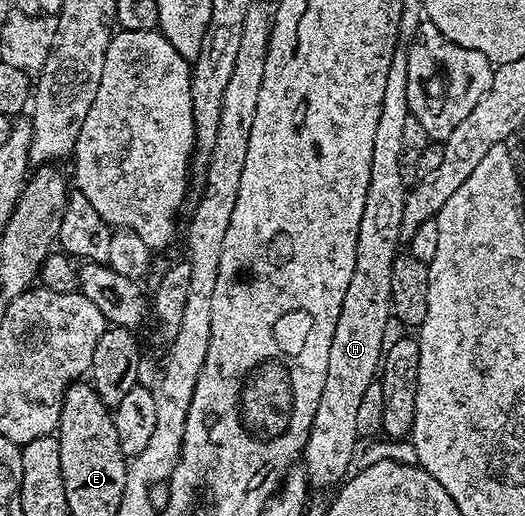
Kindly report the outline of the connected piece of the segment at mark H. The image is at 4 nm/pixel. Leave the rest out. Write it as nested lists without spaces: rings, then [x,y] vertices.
[[[399,51],[394,54],[394,62],[388,71],[384,107],[380,109],[376,140],[372,143],[372,175],[368,179],[364,219],[360,219],[360,235],[356,239],[356,267],[352,271],[352,283],[348,283],[348,291],[344,295],[344,307],[340,307],[336,335],[332,335],[332,351],[328,351],[328,379],[324,379],[324,395],[320,395],[320,407],[316,407],[304,454],[306,479],[314,491],[326,489],[329,485],[337,486],[351,472],[354,444],[360,441],[356,414],[364,400],[364,391],[375,384],[384,360],[384,327],[392,315],[392,263],[400,256],[398,241],[403,240],[402,220],[408,178],[402,167],[402,140],[405,124],[410,119],[408,63],[406,53]]]

